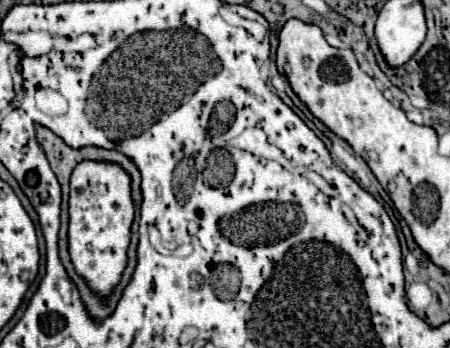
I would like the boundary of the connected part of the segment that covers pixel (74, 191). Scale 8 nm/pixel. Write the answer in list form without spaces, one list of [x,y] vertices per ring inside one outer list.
[[[83,160],[75,166],[69,182],[69,256],[75,272],[97,298],[109,300],[123,276],[133,218],[131,176],[119,164]]]

